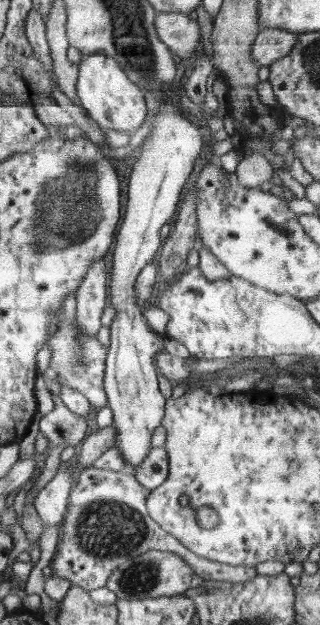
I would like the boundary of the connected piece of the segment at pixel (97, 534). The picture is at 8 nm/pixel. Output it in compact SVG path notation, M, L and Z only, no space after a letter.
M89 466L82 469L78 476L78 483L72 488L69 502L68 514L61 526L58 549L50 563L53 574L65 578L72 584L76 584L86 591L97 590L108 586L113 572L123 563L131 558L137 558L150 550L168 550L182 556L191 568L204 580L223 580L233 584L236 582L249 582L258 576L255 567L233 566L222 562L215 562L208 558L199 556L195 551L187 548L178 538L167 532L161 525L157 524L150 516L148 508L147 489L137 480L132 471L110 471Z

